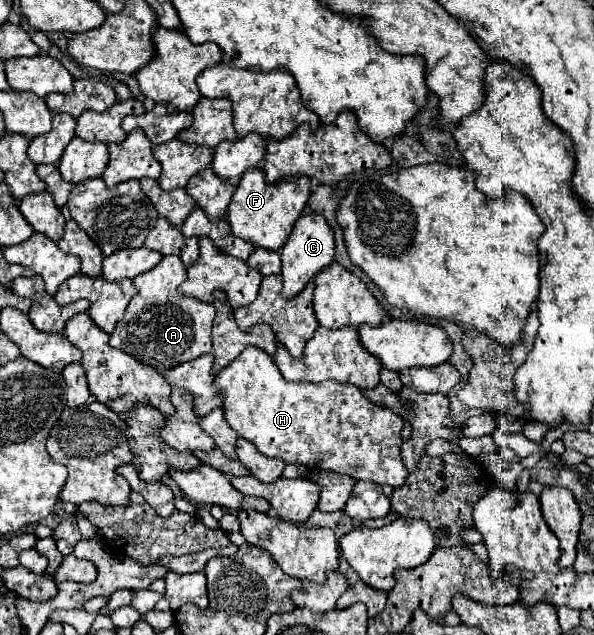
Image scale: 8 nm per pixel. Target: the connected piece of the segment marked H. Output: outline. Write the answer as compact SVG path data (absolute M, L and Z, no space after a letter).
M248 345L236 361L232 361L228 367L224 367L224 371L214 377L214 385L222 395L222 411L228 425L238 433L238 437L254 443L260 453L268 457L278 457L284 463L292 465L344 473L356 481L364 479L378 485L388 483L392 487L400 487L402 483L406 483L408 469L400 457L400 431L404 425L402 417L396 415L392 409L378 407L376 403L368 401L356 385L336 381L290 383L280 375L272 357L252 345Z

